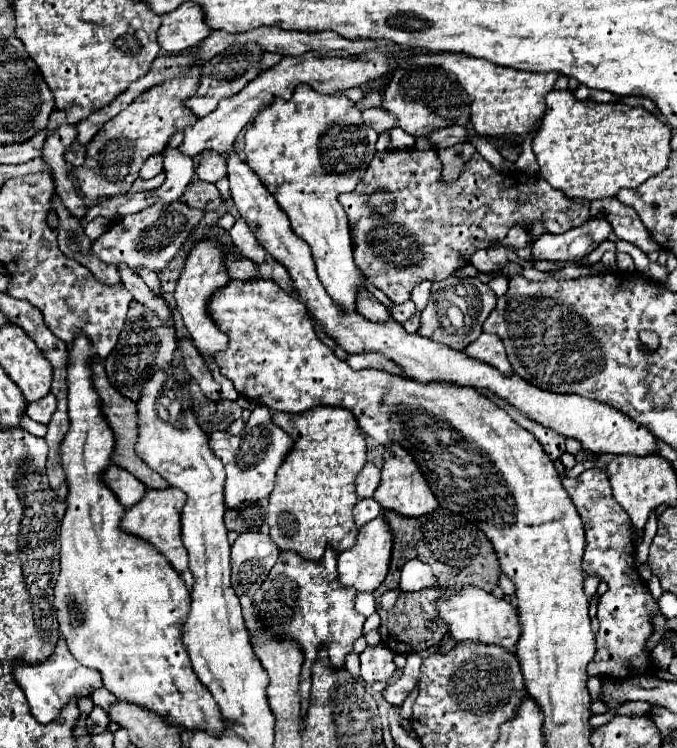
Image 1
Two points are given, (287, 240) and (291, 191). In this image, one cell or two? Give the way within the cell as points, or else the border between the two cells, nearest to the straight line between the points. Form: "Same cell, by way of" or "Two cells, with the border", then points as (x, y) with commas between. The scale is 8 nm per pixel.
Two cells, with the border (246, 162), (256, 173), (260, 182), (268, 189), (268, 192), (274, 196), (280, 208), (287, 214), (292, 230), (310, 246), (316, 272), (322, 283)

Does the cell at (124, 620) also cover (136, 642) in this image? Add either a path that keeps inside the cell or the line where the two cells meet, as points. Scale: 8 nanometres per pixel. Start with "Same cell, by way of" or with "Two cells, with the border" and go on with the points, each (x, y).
Same cell, by way of (132, 632)

